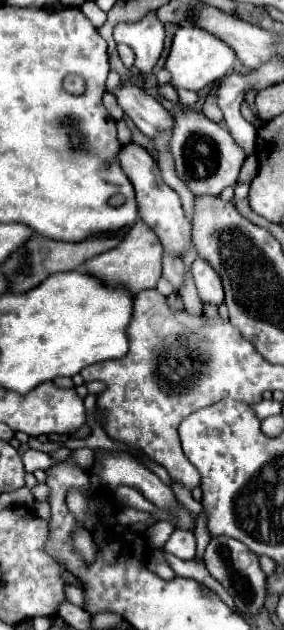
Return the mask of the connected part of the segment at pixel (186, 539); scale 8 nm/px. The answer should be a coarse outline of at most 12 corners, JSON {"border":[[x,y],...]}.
{"border":[[174,530],[166,552],[190,560],[196,540],[190,530]]}

